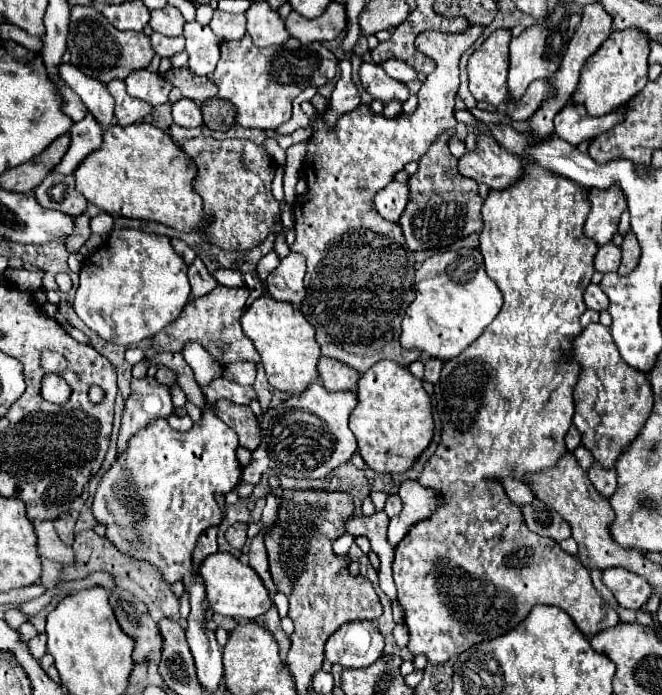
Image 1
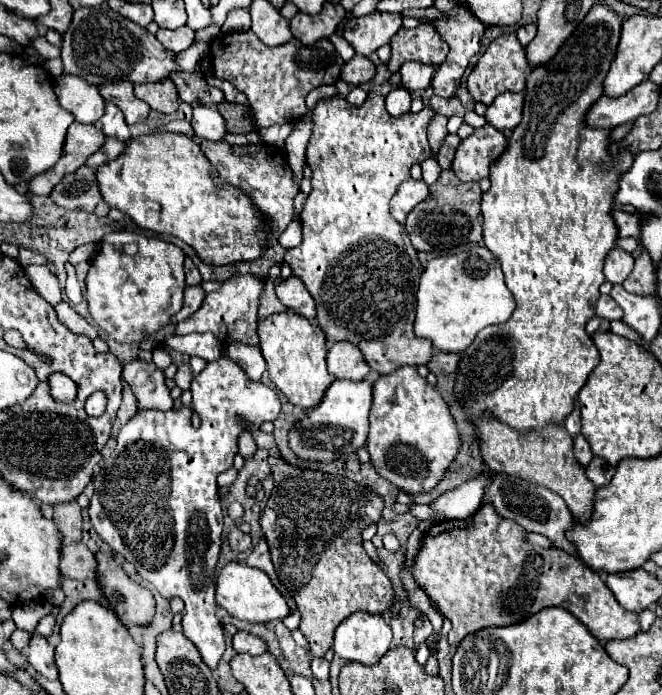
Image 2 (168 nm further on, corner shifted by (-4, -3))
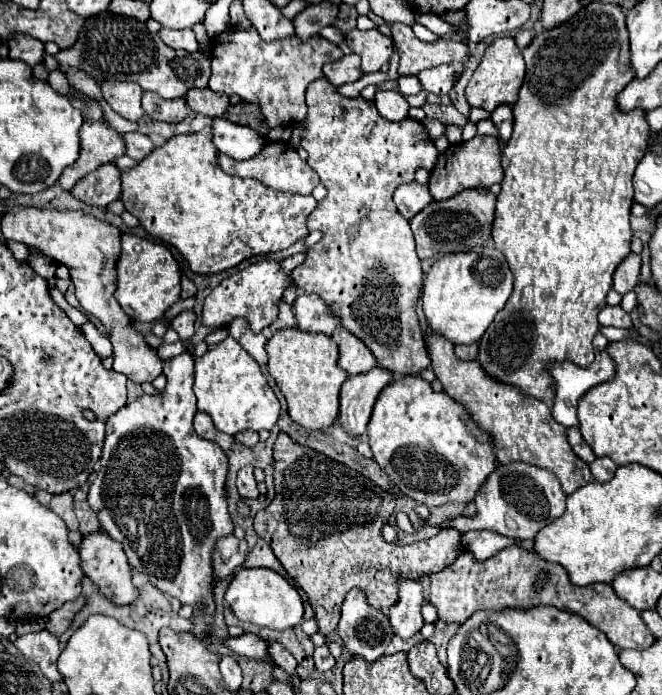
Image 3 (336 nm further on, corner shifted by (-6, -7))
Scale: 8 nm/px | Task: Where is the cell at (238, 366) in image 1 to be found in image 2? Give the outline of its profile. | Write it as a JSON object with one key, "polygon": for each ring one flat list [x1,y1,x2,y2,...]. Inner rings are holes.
{"polygon":[[241,342,229,344,227,352,225,352,233,362,237,362,237,366,243,368,243,372,251,378,251,380,261,380,261,374,267,370,267,364,261,356,261,350,255,346,247,346]]}

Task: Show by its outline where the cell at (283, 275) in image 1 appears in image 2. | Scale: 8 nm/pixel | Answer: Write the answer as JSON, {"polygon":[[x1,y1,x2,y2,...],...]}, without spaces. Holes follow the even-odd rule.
{"polygon":[[289,276,287,280,279,280,275,284,275,292,277,292,277,298,289,310,297,312,299,316,305,316,307,320,315,318,315,300,307,292,305,284,301,284,301,280,297,280,297,276]]}

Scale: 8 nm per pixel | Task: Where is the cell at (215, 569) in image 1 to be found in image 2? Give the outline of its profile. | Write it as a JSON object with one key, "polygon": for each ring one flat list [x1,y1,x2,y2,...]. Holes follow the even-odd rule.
{"polygon":[[227,562,219,576,217,576,217,604,227,610,233,618,247,620,247,622,271,622,271,620,283,620,287,612,285,598,277,592,277,588,271,584,269,576,257,568,251,568,247,564,239,562]]}

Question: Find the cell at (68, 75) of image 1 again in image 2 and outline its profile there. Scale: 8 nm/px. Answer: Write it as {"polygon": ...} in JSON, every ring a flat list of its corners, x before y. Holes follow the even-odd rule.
{"polygon":[[105,102,105,114,101,116,101,124,103,124,103,132,111,138,117,138,121,142,127,142,131,140,131,132,129,132,129,126,125,124,123,116,121,116,121,110,115,106,115,104,109,104]]}

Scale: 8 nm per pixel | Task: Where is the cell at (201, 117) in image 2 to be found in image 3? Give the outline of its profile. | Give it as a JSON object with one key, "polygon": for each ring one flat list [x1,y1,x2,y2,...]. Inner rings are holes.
{"polygon":[[225,118,213,120,213,142,221,154,231,156,233,160,249,160,263,150,267,144,255,130,239,124,231,124]]}

